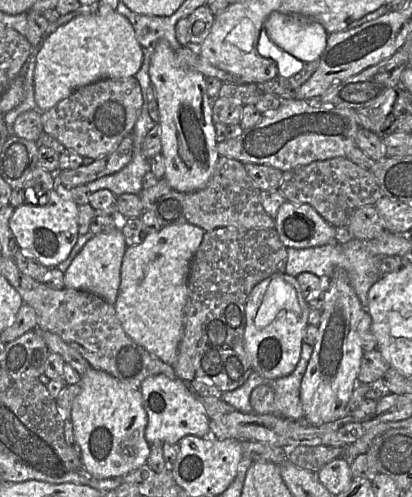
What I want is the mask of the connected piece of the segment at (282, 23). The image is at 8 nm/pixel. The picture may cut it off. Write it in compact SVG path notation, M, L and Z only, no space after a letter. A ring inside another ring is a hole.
M274 11L263 29L273 43L303 63L319 59L326 48L328 33L316 21Z

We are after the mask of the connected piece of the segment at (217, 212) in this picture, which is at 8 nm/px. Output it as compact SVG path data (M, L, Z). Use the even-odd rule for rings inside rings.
M220 155L211 178L198 190L180 192L173 189L165 178L161 178L156 185L142 189L138 195L145 210L154 212L162 226L189 223L204 231L220 227L273 229L275 219L263 208L259 199L260 191L253 184L244 164Z

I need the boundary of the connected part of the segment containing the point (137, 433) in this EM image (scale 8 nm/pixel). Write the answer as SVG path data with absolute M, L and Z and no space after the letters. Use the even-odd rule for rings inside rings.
M89 368L81 376L81 391L72 405L71 423L75 440L80 446L82 466L92 478L124 476L147 464L151 444L145 437L148 415L143 406L140 388L125 383L107 372Z

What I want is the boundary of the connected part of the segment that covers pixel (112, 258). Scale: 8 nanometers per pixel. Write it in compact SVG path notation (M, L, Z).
M120 229L92 237L74 258L65 272L66 288L93 293L107 303L115 305L121 284L121 267L127 249L125 238Z

